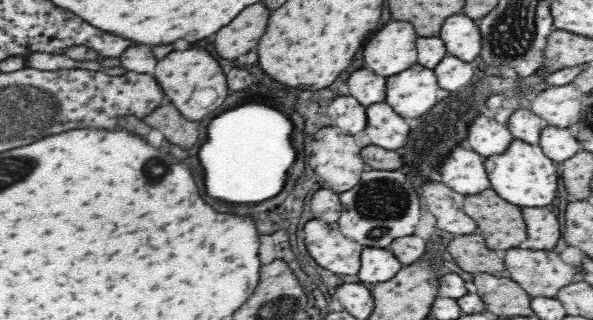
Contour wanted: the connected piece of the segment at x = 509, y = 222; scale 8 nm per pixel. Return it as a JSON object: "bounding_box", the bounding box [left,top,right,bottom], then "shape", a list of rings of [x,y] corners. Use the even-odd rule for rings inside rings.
{"bounding_box":[464,188,527,250],"shape":[[[491,188],[481,194],[464,195],[464,212],[479,228],[491,250],[507,250],[519,246],[527,238],[521,208],[501,200]]]}

